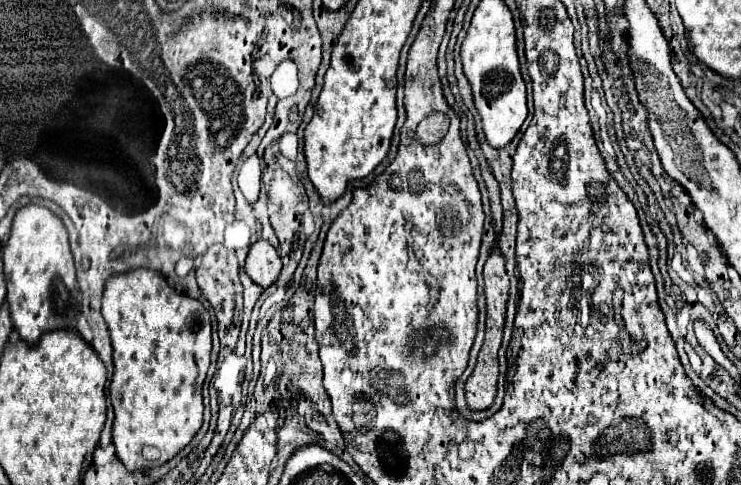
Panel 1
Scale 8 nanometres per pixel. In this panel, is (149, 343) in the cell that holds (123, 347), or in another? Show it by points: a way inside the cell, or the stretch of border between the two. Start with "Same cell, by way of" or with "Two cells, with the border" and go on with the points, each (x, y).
Same cell, by way of (136, 344)

